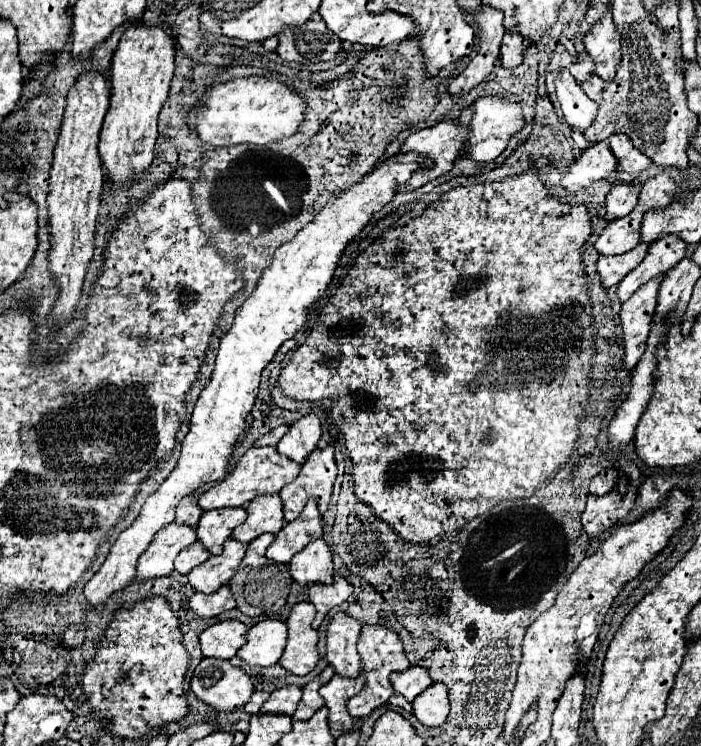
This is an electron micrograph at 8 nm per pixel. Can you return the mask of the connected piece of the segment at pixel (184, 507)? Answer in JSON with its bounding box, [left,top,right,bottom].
[175,498,201,528]

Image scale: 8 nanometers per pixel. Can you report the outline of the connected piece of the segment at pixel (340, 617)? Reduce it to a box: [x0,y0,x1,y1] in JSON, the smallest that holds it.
[325,612,361,678]

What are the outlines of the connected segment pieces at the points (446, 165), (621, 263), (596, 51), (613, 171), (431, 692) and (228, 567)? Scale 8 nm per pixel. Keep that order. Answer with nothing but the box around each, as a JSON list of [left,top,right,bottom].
[[399,120,463,192],[597,244,647,290],[585,14,621,82],[561,142,619,192],[413,684,449,726],[187,538,245,594]]

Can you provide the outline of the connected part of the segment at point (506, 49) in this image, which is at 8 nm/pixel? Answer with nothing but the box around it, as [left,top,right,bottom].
[501,32,523,68]

